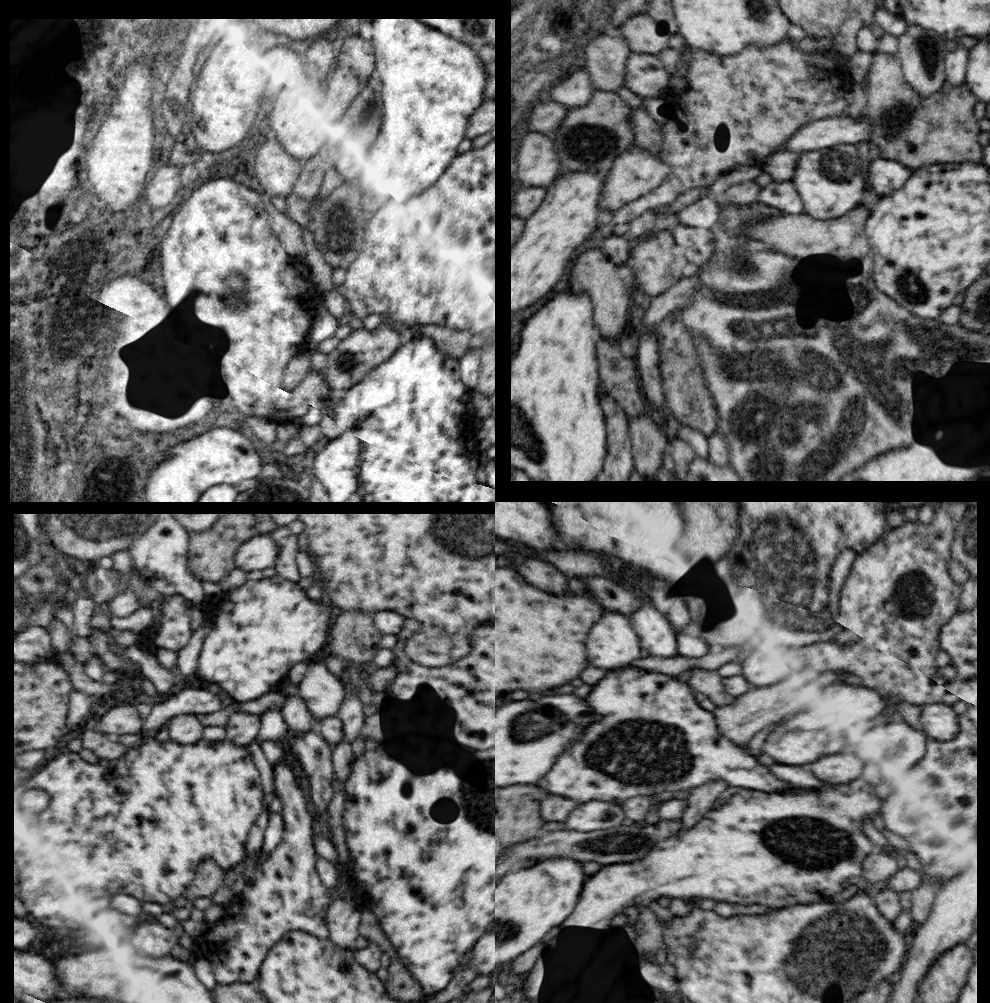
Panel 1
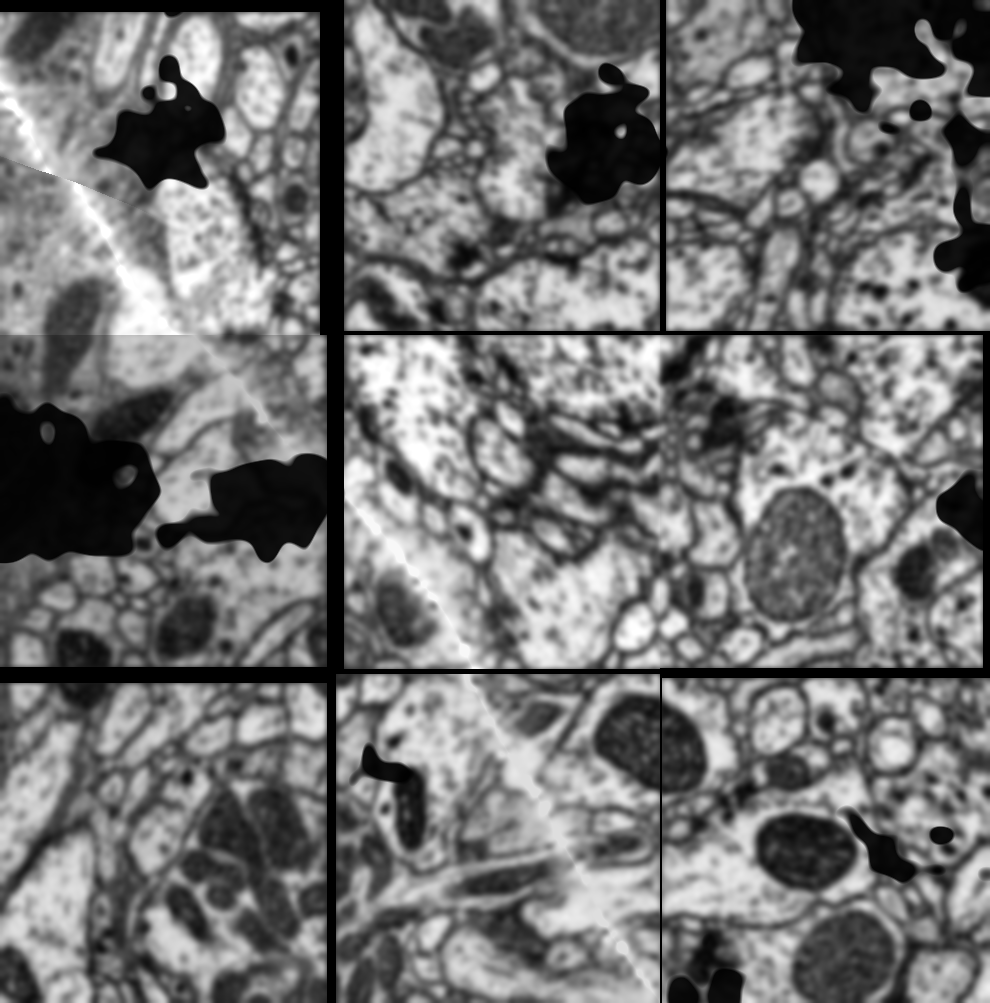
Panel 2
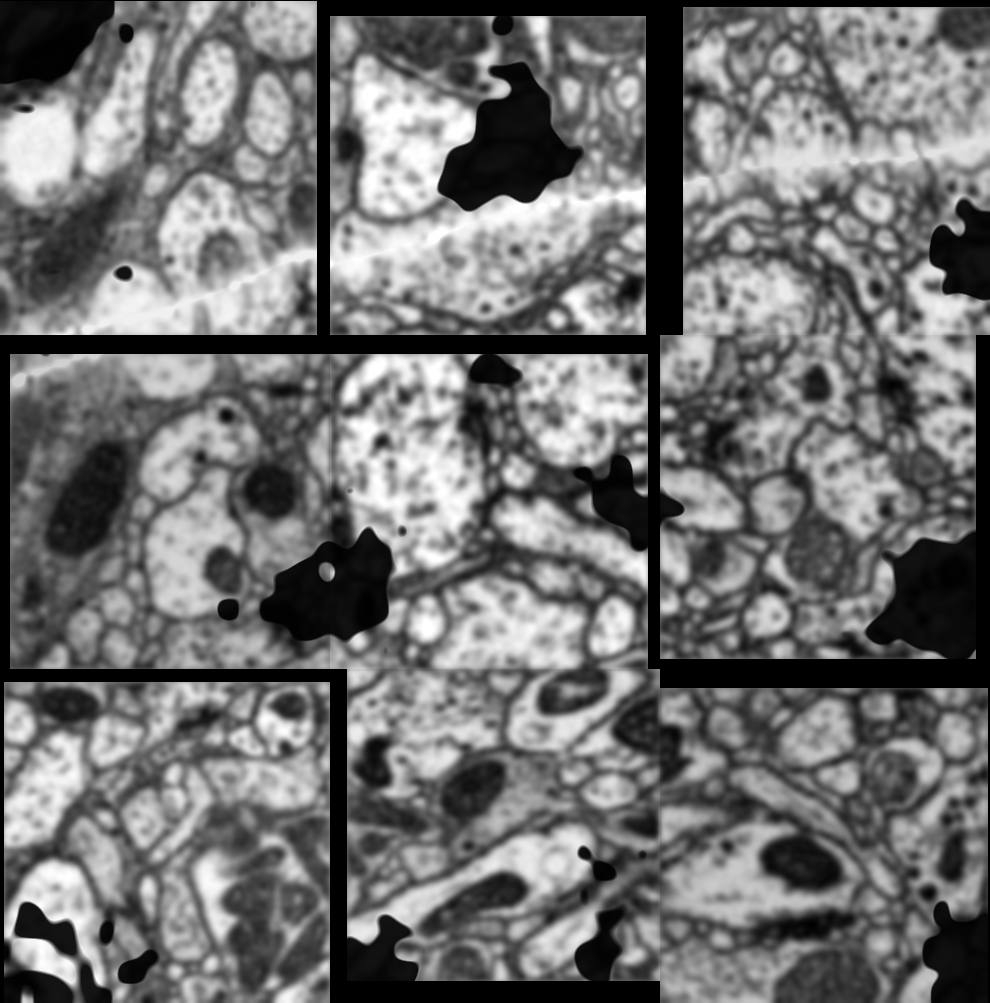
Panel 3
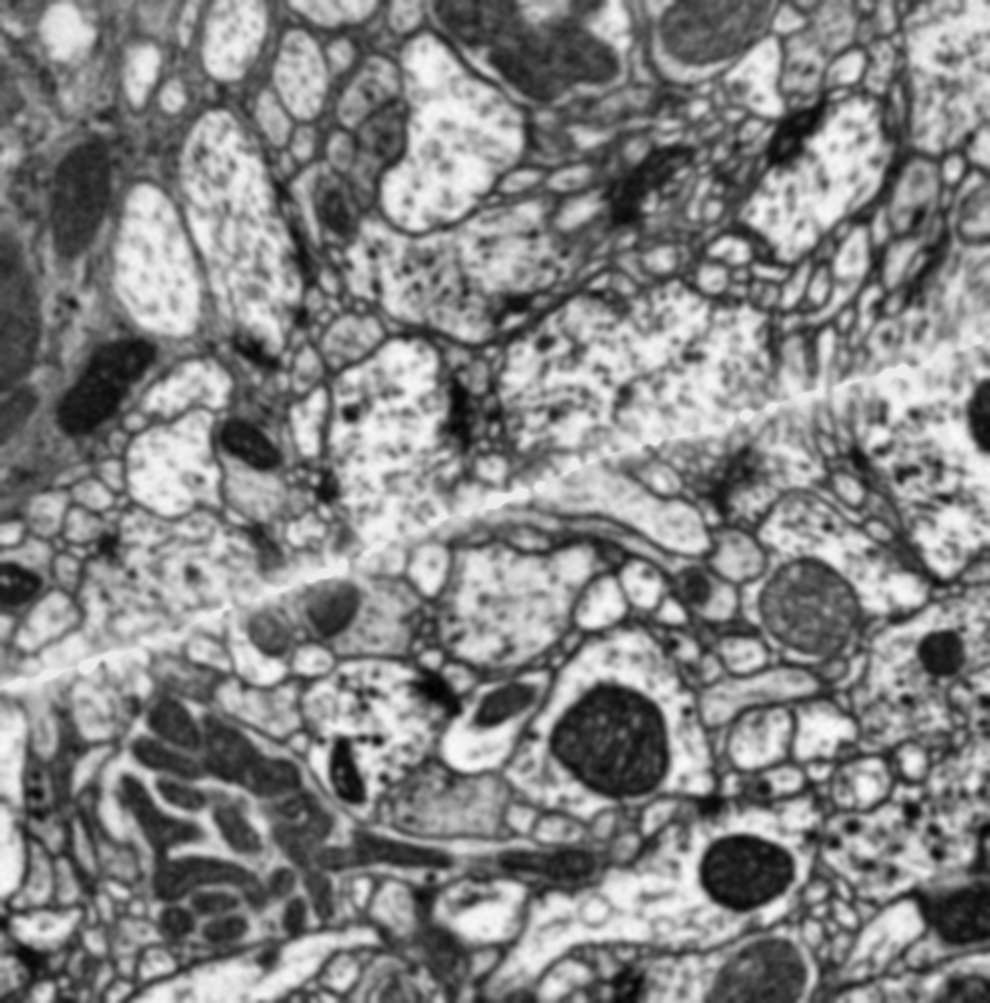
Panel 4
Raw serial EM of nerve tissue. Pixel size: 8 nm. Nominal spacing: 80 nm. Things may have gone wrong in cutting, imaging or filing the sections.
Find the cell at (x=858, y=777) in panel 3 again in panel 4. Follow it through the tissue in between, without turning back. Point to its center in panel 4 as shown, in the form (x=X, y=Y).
(x=788, y=780)

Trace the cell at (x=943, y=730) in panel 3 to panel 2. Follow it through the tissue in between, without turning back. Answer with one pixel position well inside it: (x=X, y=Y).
(x=929, y=716)

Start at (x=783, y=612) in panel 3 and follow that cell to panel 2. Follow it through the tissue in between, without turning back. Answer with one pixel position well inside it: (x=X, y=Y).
(x=742, y=646)

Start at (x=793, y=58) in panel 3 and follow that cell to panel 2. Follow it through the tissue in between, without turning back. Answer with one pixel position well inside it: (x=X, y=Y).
(x=756, y=70)

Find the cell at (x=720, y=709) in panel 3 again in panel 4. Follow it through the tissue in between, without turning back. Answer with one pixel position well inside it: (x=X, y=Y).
(x=720, y=703)

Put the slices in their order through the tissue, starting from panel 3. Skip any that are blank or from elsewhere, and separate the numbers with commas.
3, 1, 4, 2

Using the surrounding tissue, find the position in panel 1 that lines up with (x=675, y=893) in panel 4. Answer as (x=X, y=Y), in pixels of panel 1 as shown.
(x=731, y=858)

